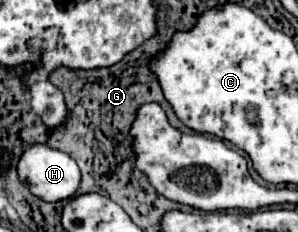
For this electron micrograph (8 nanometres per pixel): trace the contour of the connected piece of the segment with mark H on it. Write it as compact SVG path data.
M34 144L28 150L24 150L20 160L18 160L16 170L18 170L20 182L28 184L30 192L34 196L46 200L46 202L58 202L58 200L70 198L78 190L78 184L80 184L78 164L66 152L54 150L54 148L46 146L46 144Z

